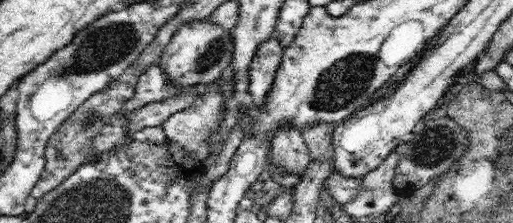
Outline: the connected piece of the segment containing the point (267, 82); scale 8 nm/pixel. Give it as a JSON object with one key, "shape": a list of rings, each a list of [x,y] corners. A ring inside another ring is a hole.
{"shape":[[[273,34],[269,36],[259,50],[255,52],[249,64],[248,93],[252,96],[255,110],[262,108],[267,100],[267,94],[273,86],[278,66],[281,64],[285,48]]]}

